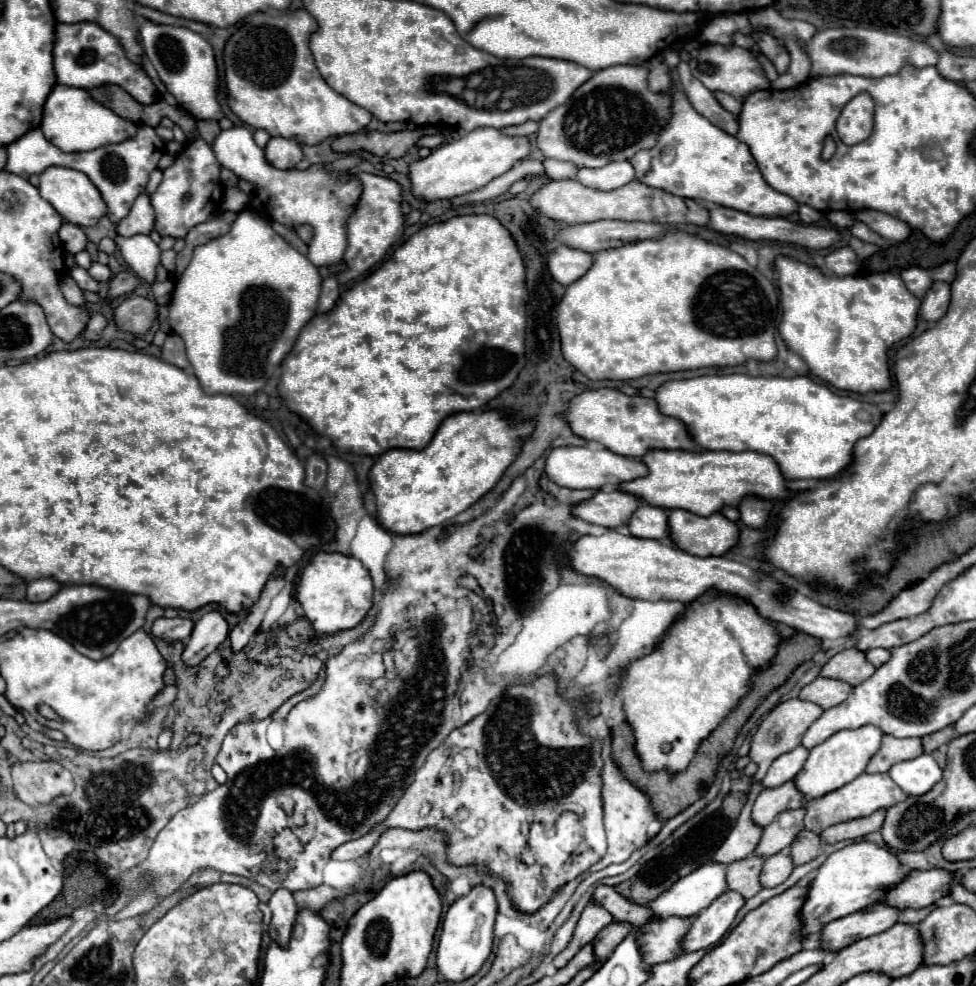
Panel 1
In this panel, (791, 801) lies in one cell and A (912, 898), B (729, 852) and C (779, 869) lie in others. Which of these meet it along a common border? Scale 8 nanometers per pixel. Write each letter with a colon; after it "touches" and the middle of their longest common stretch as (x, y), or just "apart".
A: apart
B: touches (752, 811)
C: apart

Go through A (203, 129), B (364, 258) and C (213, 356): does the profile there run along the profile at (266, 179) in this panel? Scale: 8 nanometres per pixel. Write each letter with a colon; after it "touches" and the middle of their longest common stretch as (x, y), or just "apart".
A: touches (215, 137)
B: touches (351, 215)
C: touches (261, 212)

